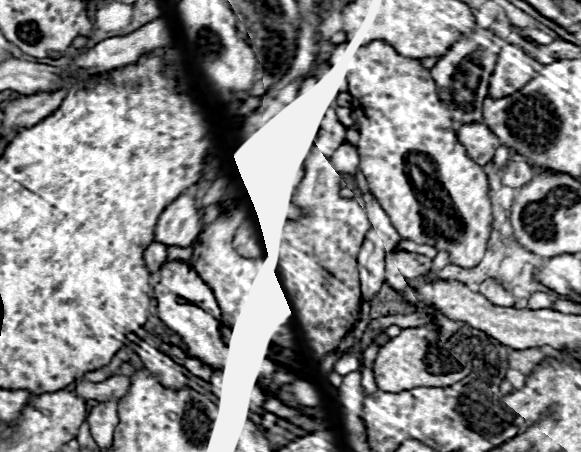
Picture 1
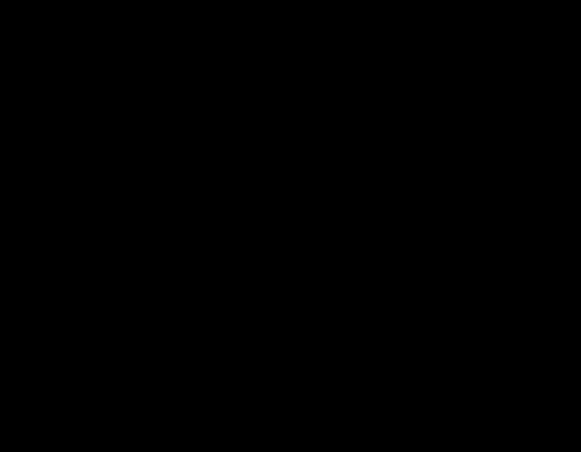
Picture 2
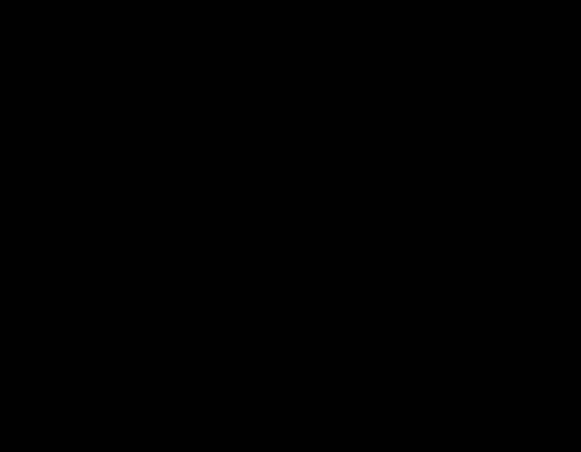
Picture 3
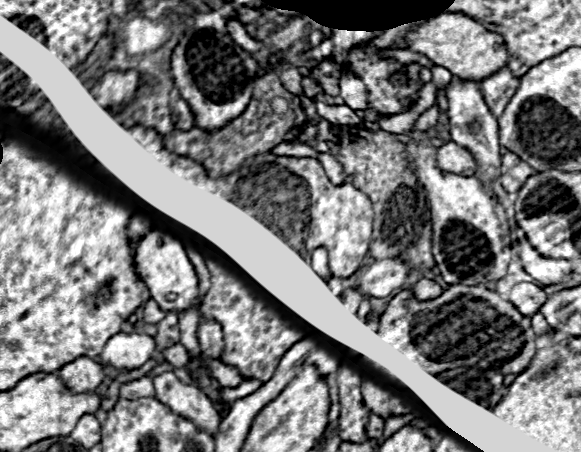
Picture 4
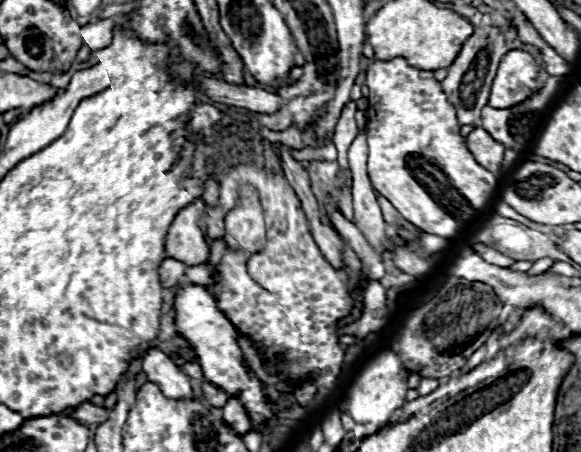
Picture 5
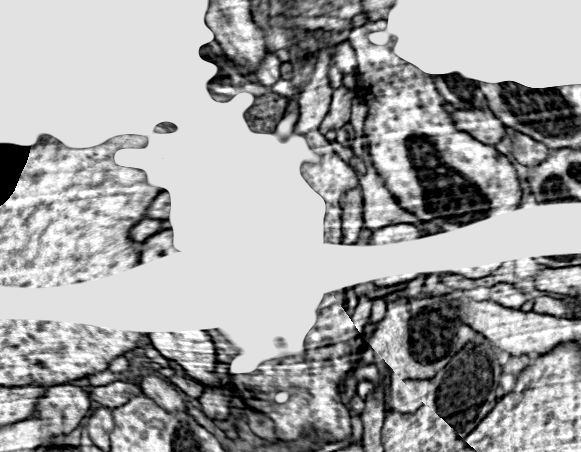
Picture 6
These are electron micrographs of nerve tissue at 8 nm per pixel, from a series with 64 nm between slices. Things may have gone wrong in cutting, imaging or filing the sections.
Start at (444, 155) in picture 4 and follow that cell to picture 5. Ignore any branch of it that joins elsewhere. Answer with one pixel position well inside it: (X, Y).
(488, 152)

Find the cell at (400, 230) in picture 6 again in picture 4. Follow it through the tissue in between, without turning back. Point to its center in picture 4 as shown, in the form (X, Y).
(383, 279)

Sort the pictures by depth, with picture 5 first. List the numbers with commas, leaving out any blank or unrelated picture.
5, 1, 6, 4

